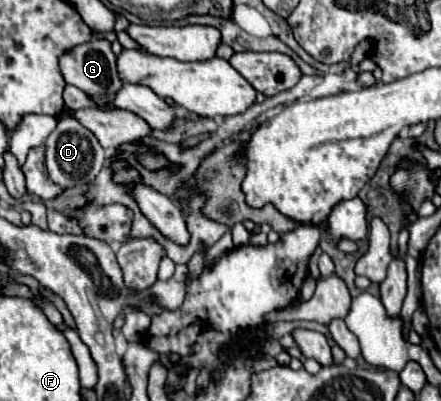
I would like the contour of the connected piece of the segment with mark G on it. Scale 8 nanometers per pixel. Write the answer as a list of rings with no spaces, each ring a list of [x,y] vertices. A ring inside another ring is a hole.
[[[94,39],[94,41],[76,45],[70,51],[66,51],[60,57],[60,71],[62,71],[66,83],[82,89],[98,107],[106,105],[106,103],[102,103],[102,95],[114,95],[114,91],[118,91],[118,87],[122,87],[122,81],[118,79],[118,71],[114,71],[114,53],[110,49],[110,43],[104,39],[102,41]],[[94,95],[98,95],[98,99],[94,99]]]

